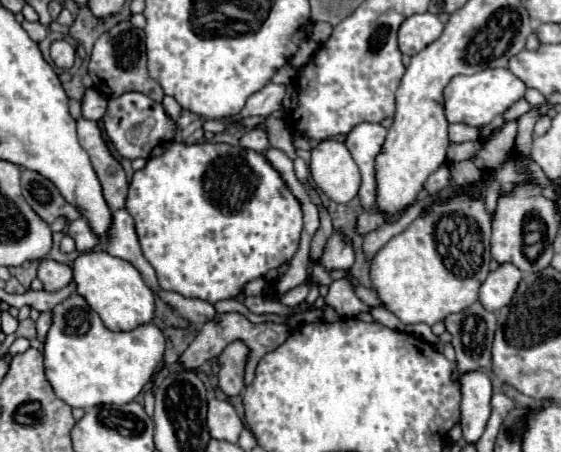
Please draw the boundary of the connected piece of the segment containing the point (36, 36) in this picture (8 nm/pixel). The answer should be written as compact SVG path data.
M24 21L22 23L22 27L24 27L24 31L28 33L28 37L32 39L32 41L42 41L46 35L48 35L48 31L46 31L46 27L42 25L42 23L30 23L30 21Z

